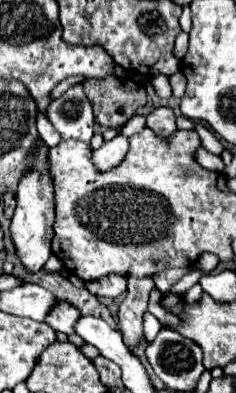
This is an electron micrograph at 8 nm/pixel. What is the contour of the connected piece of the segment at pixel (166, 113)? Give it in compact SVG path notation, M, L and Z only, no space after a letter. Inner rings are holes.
M157 107L147 115L147 125L161 135L171 135L175 127L175 113L169 107Z

